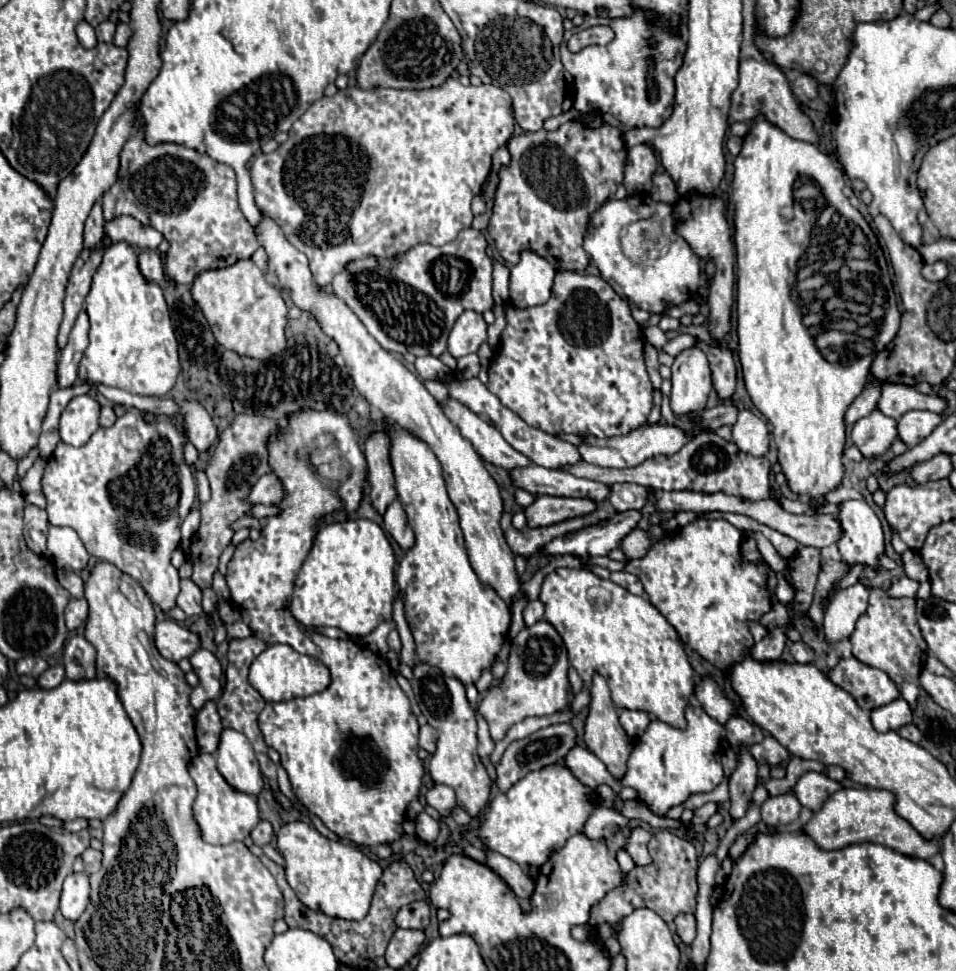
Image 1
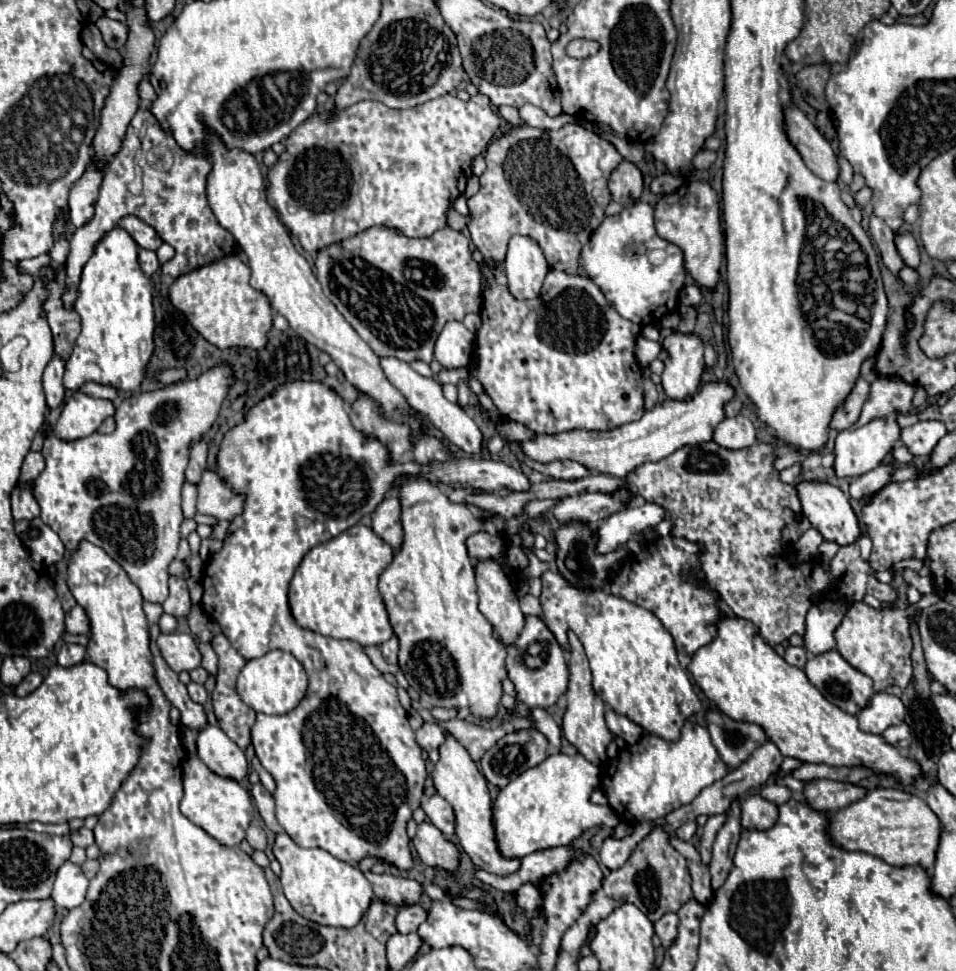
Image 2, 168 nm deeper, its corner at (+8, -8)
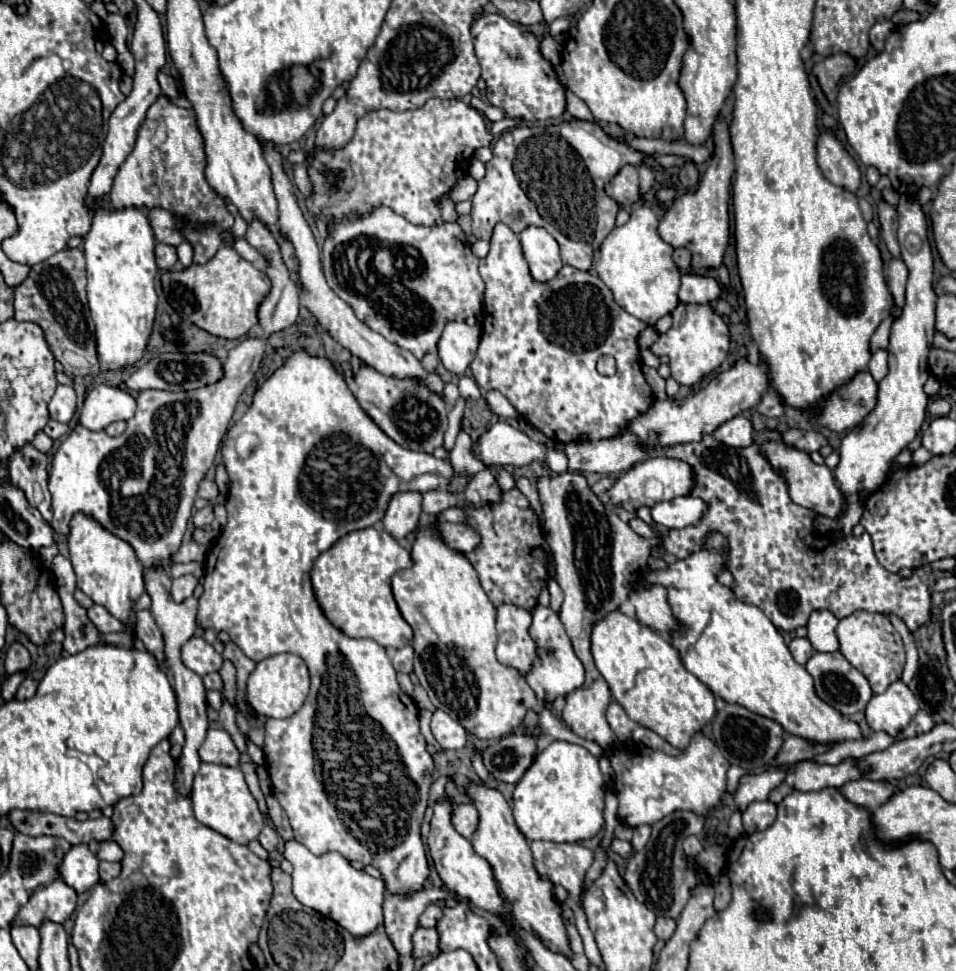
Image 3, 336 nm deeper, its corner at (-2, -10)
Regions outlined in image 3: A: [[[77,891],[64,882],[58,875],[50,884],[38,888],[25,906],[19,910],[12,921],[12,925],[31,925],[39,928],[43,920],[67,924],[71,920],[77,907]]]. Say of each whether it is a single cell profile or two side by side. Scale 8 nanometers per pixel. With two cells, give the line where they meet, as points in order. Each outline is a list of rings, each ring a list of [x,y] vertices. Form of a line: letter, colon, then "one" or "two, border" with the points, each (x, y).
A: one

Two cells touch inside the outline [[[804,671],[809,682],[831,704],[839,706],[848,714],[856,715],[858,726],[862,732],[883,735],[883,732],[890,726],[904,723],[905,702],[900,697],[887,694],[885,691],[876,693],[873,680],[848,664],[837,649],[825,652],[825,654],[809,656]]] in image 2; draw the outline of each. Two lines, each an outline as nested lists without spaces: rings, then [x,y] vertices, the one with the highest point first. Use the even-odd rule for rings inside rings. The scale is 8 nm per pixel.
[[[837,649],[825,652],[825,654],[809,656],[804,671],[809,682],[823,694],[824,698],[848,714],[859,715],[859,712],[869,706],[869,701],[876,693],[873,680],[848,664]]]
[[[885,691],[875,693],[869,706],[856,715],[862,732],[883,735],[890,726],[904,723],[906,715],[905,702],[898,696]]]

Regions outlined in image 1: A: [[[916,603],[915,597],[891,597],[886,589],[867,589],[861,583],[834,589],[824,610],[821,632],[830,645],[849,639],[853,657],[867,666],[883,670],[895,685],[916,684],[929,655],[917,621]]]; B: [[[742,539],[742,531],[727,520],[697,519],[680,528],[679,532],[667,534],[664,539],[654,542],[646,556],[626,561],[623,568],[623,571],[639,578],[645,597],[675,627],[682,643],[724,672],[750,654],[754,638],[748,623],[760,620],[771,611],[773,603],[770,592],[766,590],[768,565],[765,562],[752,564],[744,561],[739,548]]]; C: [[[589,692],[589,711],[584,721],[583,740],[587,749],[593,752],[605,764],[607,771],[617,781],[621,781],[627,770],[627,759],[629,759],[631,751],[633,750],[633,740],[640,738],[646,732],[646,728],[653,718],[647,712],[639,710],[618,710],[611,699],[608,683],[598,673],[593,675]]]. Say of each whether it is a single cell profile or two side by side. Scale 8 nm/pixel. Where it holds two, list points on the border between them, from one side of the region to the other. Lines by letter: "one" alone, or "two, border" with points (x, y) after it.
A: two, border (870, 589), (866, 608), (856, 620), (854, 630), (848, 638)
B: one
C: two, border (619, 710), (617, 712), (618, 722), (632, 740)

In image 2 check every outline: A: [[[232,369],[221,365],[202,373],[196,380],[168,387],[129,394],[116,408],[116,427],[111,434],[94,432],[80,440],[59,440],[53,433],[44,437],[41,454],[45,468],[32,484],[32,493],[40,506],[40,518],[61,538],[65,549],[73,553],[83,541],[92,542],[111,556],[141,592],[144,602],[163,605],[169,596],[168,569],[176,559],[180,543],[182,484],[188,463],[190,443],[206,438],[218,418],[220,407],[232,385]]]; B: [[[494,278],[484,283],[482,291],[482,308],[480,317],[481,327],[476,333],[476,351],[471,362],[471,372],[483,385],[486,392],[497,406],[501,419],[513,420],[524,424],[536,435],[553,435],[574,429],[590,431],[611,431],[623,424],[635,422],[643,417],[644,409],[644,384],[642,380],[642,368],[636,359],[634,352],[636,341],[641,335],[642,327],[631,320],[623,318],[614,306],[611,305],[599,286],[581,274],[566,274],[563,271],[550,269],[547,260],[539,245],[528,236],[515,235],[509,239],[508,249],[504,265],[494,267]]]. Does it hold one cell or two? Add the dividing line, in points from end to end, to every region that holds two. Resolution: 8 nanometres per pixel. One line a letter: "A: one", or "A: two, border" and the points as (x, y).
A: one
B: two, border (503, 266), (502, 270), (508, 293), (516, 299), (531, 299), (538, 295), (549, 268)

